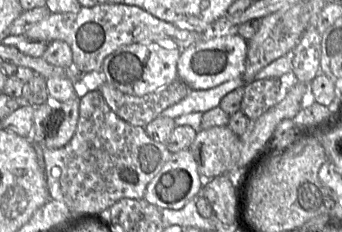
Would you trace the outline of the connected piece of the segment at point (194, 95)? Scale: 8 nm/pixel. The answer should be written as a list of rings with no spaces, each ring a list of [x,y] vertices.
[[[236,78],[211,89],[191,90],[184,99],[162,111],[160,116],[175,119],[188,113],[205,113],[219,106],[222,98],[228,93],[244,87],[245,84],[242,78]]]

